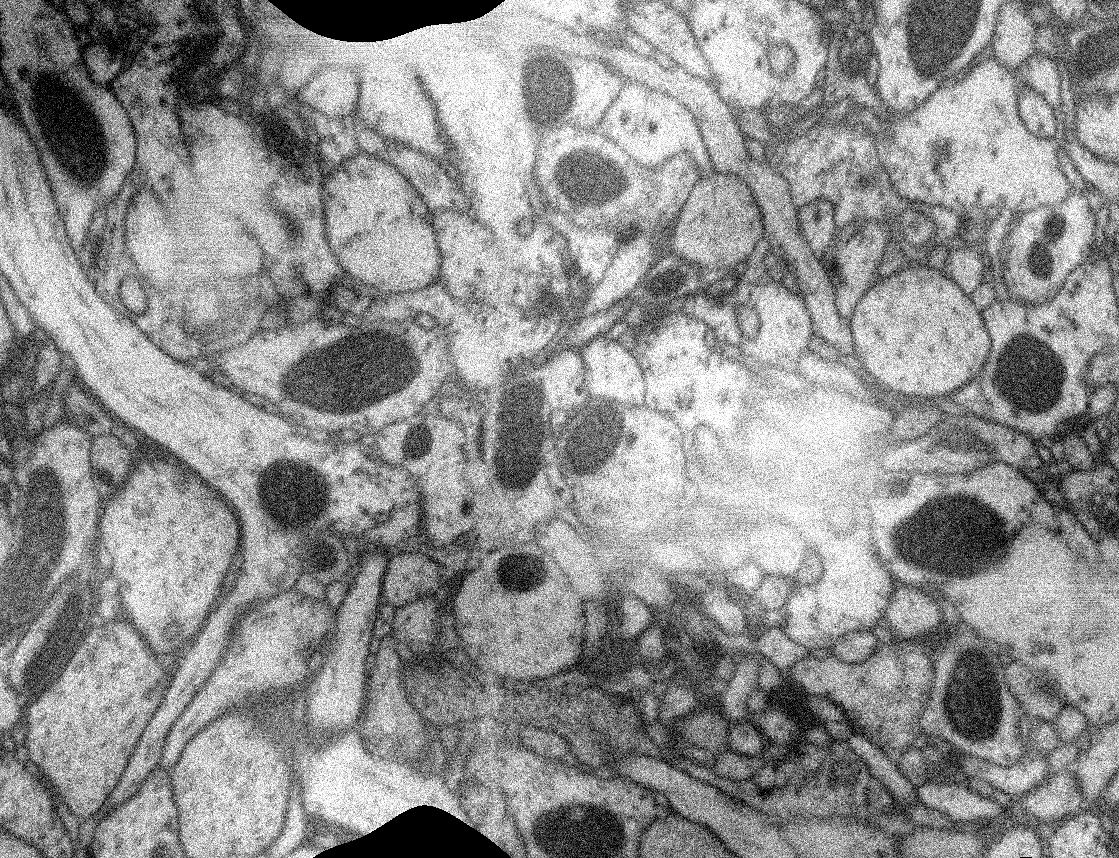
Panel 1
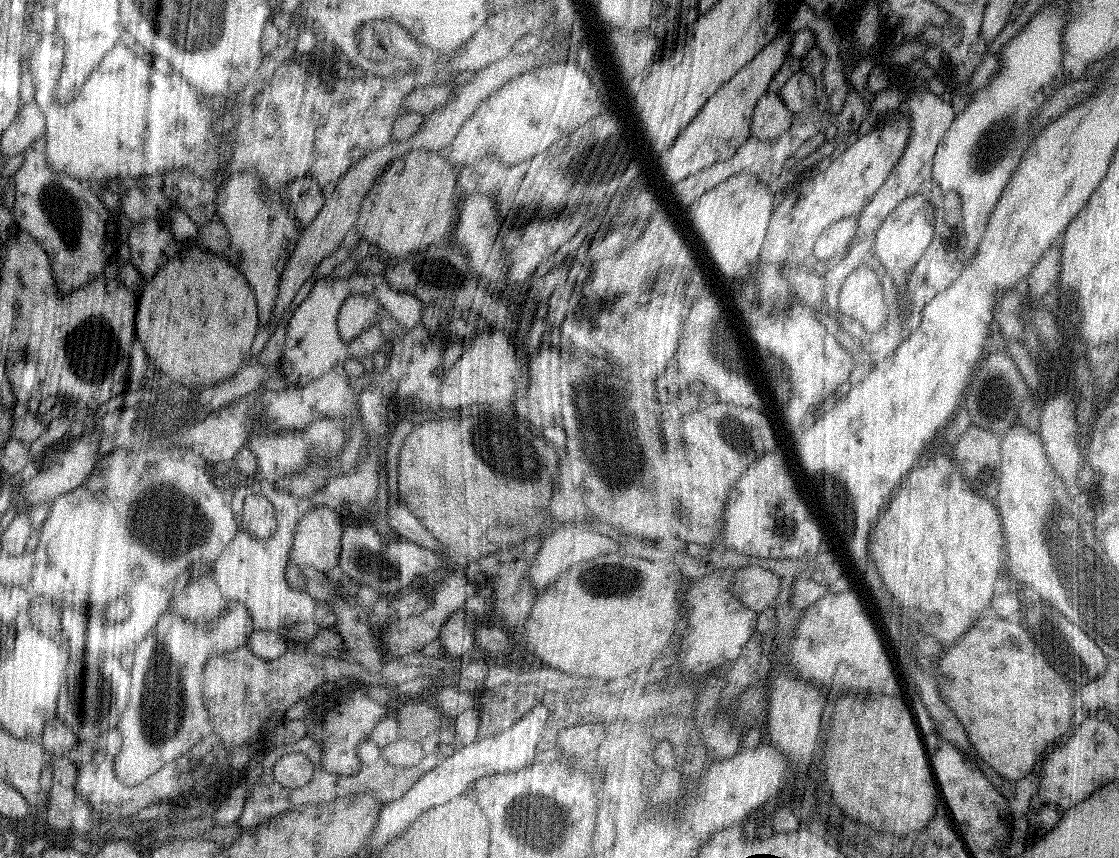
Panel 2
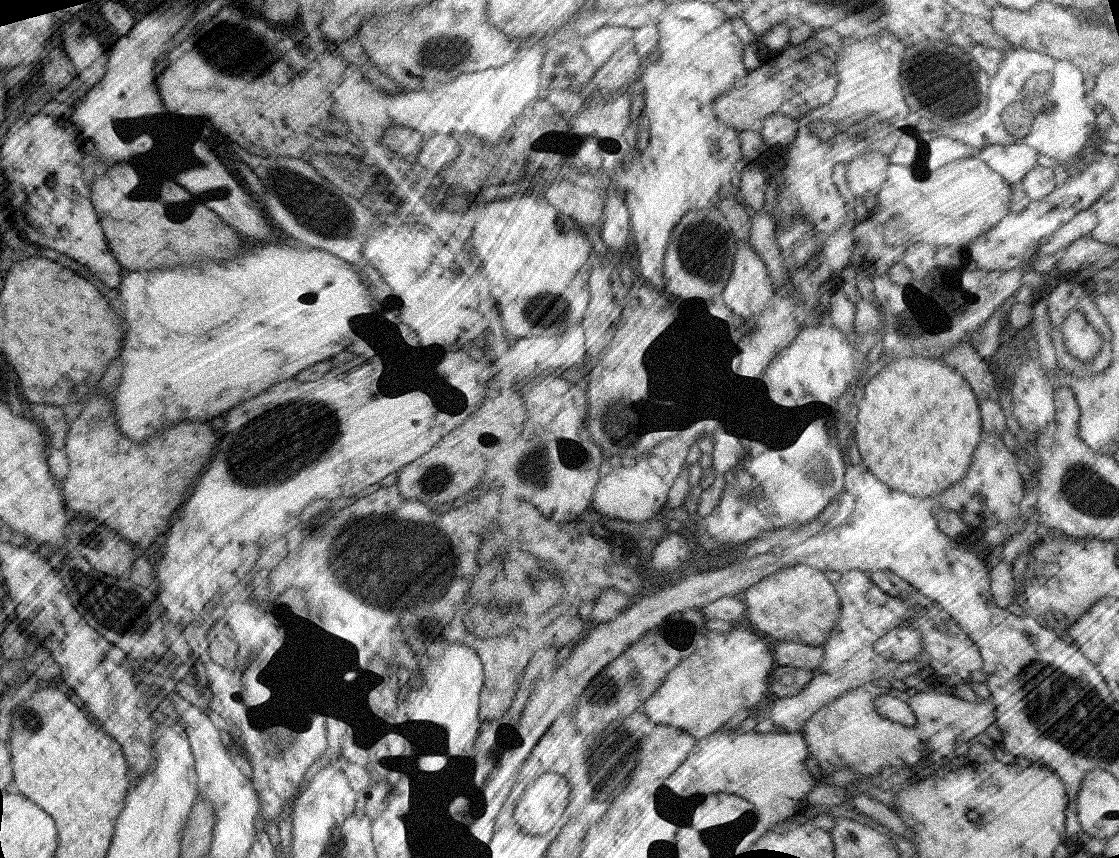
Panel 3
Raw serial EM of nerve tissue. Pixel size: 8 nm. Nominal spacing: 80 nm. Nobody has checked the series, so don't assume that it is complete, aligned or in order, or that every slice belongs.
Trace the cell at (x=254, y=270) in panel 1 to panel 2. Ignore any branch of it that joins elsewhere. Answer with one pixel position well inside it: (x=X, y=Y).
(x=834, y=240)

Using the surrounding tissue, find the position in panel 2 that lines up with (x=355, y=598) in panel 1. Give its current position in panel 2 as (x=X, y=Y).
(x=798, y=607)

